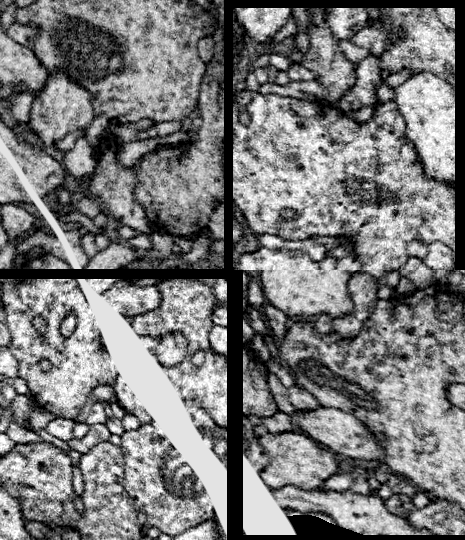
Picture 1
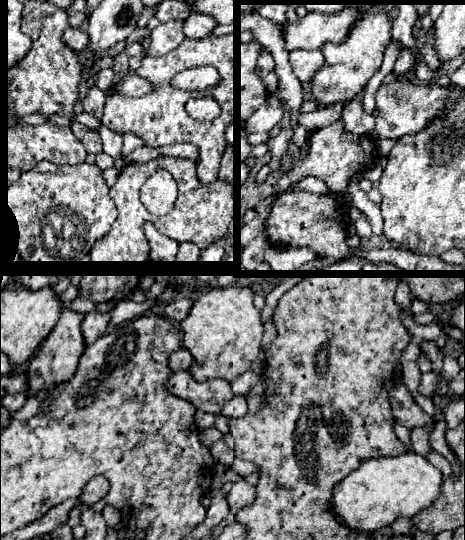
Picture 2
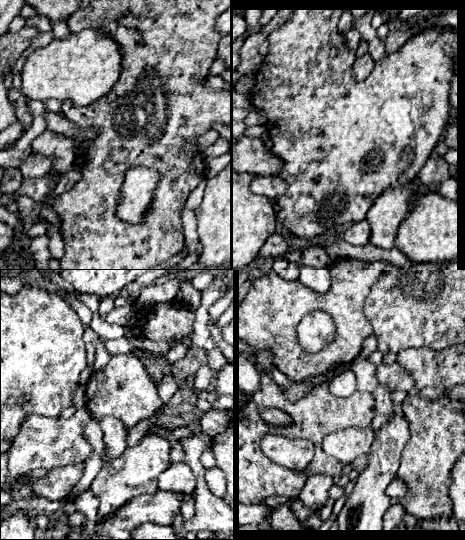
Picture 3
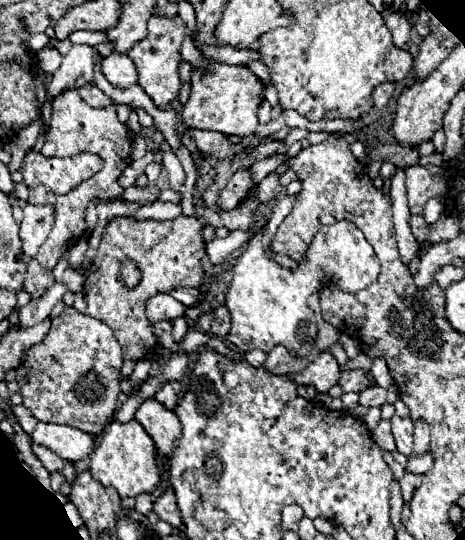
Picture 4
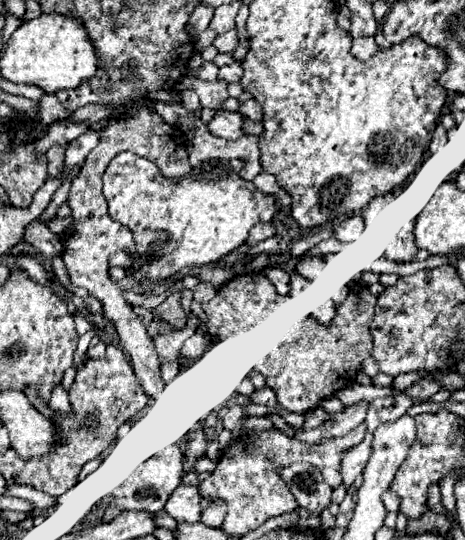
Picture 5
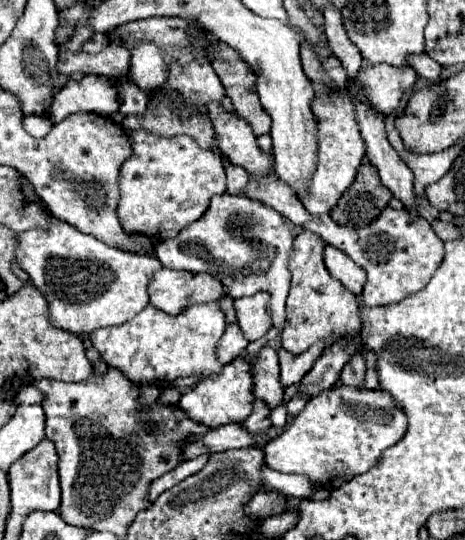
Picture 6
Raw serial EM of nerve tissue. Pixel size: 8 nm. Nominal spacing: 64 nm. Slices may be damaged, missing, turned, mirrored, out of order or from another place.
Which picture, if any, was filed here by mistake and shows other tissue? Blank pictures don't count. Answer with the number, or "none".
6

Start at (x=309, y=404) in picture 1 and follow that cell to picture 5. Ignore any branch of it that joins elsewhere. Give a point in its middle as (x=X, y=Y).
(x=351, y=231)

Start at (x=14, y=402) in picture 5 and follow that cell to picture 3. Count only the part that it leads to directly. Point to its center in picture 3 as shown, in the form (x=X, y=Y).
(x=39, y=443)

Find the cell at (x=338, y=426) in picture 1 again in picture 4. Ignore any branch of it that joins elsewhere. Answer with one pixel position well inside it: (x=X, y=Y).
(x=162, y=424)

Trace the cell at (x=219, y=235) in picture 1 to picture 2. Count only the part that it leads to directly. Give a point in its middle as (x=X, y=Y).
(x=282, y=262)

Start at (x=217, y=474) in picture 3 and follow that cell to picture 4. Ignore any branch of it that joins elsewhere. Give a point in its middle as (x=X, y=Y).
(x=94, y=97)

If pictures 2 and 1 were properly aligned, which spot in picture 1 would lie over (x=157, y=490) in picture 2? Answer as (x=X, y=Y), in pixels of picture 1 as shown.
(x=462, y=338)

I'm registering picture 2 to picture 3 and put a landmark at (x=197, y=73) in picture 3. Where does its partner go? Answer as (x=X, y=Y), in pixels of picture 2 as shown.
(x=268, y=479)

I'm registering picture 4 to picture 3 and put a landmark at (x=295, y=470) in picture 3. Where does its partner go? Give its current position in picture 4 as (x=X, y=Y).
(x=57, y=166)

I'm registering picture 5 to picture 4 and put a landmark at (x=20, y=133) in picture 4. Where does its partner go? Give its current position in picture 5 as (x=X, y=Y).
(x=301, y=534)

